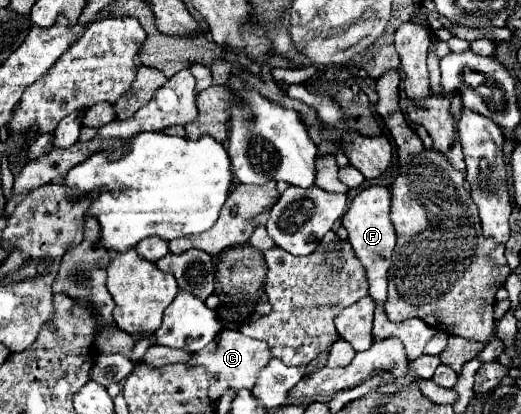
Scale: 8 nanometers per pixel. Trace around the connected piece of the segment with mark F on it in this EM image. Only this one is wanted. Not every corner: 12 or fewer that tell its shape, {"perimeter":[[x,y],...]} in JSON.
{"perimeter":[[388,187],[358,193],[342,225],[376,307],[396,245]]}

